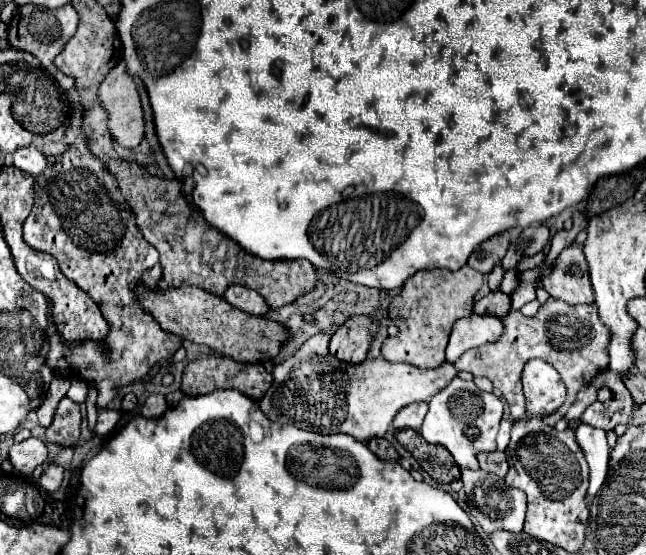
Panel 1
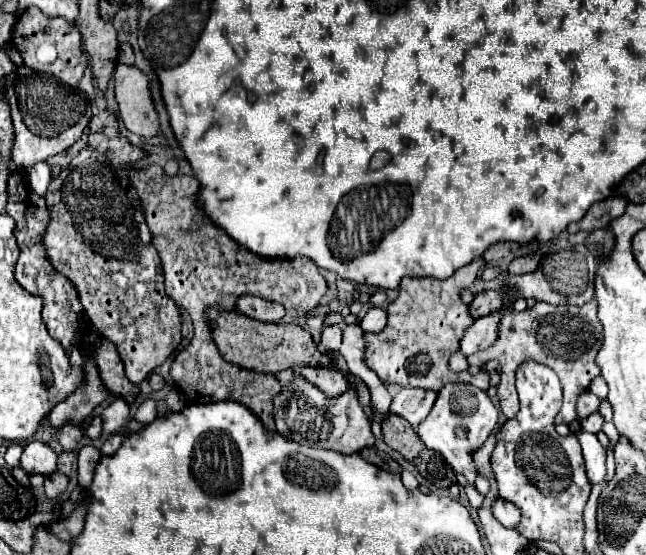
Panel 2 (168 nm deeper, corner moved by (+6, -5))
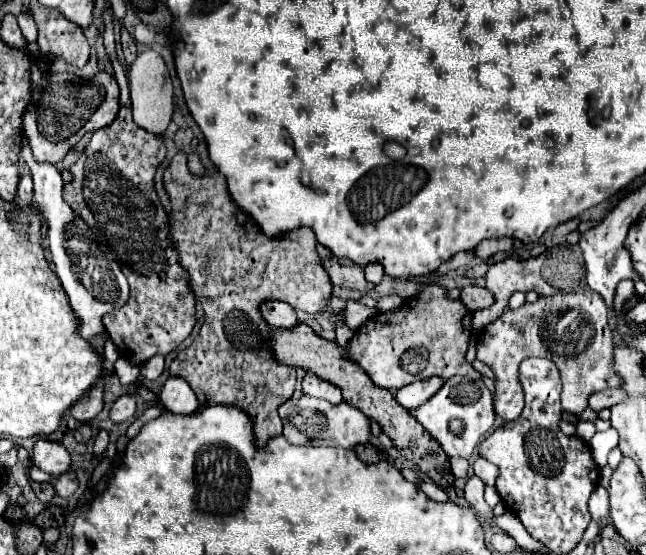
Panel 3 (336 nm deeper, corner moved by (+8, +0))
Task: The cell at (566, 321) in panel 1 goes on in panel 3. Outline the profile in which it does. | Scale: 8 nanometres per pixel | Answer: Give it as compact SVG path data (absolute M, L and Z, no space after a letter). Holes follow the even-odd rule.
M586 289L576 295L538 297L536 303L524 303L520 309L506 309L494 323L482 329L476 359L490 365L496 375L496 413L504 421L514 421L524 407L522 385L518 381L518 365L522 359L552 359L562 377L562 409L580 415L588 407L590 393L606 389L606 379L614 375L610 369L612 347L614 335L608 307L596 291Z

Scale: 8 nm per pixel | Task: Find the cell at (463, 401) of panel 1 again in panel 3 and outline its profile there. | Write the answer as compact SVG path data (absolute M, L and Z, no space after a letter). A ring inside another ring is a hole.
M452 377L444 381L442 389L430 397L424 405L412 411L416 421L440 443L448 457L470 459L474 447L494 425L494 403L492 393L482 381L472 381L464 377Z

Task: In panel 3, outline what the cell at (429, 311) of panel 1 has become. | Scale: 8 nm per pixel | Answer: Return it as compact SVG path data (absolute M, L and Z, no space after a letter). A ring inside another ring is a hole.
M438 283L424 285L424 299L414 297L394 313L378 313L366 321L354 333L350 341L350 357L368 373L374 385L384 389L400 389L416 379L428 379L438 375L450 379L452 375L468 375L482 379L466 359L466 347L470 341L472 313L460 301L448 299L448 289Z

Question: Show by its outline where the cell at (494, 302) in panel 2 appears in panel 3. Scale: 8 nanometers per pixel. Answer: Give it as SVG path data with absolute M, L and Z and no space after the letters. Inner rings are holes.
M478 285L464 287L462 293L460 293L460 299L468 307L468 311L486 309L486 307L490 307L494 303L494 295L486 287L478 287Z

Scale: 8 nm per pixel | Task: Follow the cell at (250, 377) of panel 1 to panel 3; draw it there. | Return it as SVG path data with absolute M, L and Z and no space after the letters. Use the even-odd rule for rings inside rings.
M178 151L170 165L164 171L164 189L172 203L170 213L170 233L168 239L178 251L178 263L184 267L190 279L190 289L194 291L198 303L204 309L204 323L200 327L198 337L192 345L178 353L170 363L170 375L184 379L196 393L200 405L234 405L246 411L254 423L256 445L264 447L270 437L282 435L282 421L276 413L278 405L292 397L296 385L296 369L288 365L276 363L272 351L268 347L268 339L272 329L260 317L260 303L270 299L280 299L290 303L294 309L304 313L320 313L324 311L330 295L332 283L330 277L316 253L316 237L312 229L300 227L290 231L282 239L266 237L254 219L246 215L228 195L226 179L218 173L206 173L202 177L192 175L186 165L186 153Z

